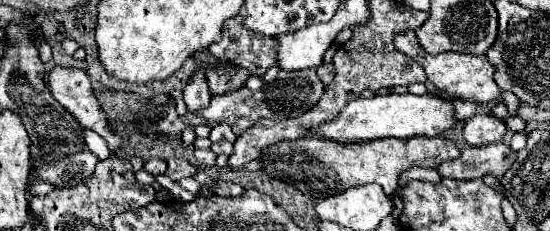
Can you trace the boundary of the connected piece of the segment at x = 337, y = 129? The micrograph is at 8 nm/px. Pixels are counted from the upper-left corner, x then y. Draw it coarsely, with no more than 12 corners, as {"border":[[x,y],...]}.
{"border":[[431,93],[355,99],[307,135],[343,145],[441,135],[449,101]]}

